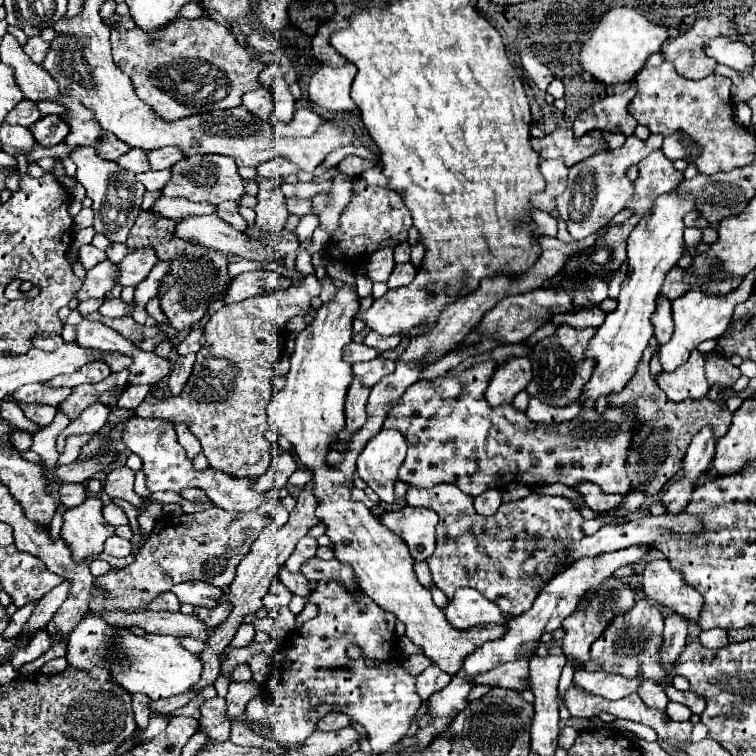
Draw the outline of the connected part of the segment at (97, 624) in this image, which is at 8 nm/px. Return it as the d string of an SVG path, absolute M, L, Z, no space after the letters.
M86 616L86 620L82 620L68 636L68 654L66 660L68 664L76 666L76 668L110 668L110 664L102 664L102 656L94 656L96 650L100 648L100 644L104 644L104 632L106 628L112 628L110 624L106 624L104 620L100 620L98 616Z

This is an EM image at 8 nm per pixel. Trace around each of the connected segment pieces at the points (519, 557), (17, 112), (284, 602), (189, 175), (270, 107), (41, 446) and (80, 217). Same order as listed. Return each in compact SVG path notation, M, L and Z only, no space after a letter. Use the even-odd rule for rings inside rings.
M438 484L428 490L408 488L408 504L432 508L440 516L436 550L428 558L434 584L448 598L454 596L456 588L470 586L498 604L502 612L516 616L526 612L542 586L568 564L562 546L584 538L580 530L584 518L568 498L560 496L530 492L518 502L502 504L494 516L480 516L472 506L472 498L460 488Z
M24 98L18 106L14 106L6 114L4 122L8 122L8 124L20 124L24 128L30 128L30 124L36 124L38 118L42 118L42 112L36 108L36 102Z
M278 578L272 580L272 584L270 584L270 594L274 594L274 596L280 600L280 606L288 606L290 600L292 600L292 592L290 592Z
M208 154L194 155L172 166L172 180L164 186L164 196L180 196L190 202L210 202L220 204L224 200L240 202L244 190L244 180L238 174L238 166L230 156Z
M258 88L252 92L246 92L242 96L242 104L246 106L246 110L266 122L270 122L270 112L274 112L274 104L272 104L272 96L266 88Z
M58 410L54 422L34 434L34 446L32 446L32 450L42 456L46 470L56 470L56 468L58 468L58 456L60 456L60 454L58 454L58 450L56 450L56 436L58 436L68 424L70 424L70 420L64 416L62 410Z
M83 208L77 216L73 218L73 229L92 227L94 223L94 212L91 208Z

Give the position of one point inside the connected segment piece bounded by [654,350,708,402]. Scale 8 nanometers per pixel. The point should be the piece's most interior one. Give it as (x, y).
(688, 381)

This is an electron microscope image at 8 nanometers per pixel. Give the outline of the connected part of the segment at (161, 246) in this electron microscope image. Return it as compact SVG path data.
M142 210L124 244L130 250L150 246L154 248L158 260L170 262L170 270L166 272L166 276L174 276L176 282L170 288L162 288L164 284L164 278L162 278L158 286L158 300L160 300L162 312L168 316L168 324L176 328L178 332L182 332L196 326L204 318L212 302L224 300L226 288L232 278L228 276L230 260L226 258L226 254L210 252L210 248L202 248L200 244L190 244L190 240L178 240L178 236L174 236L172 232L174 232L172 218L166 218L154 210Z

